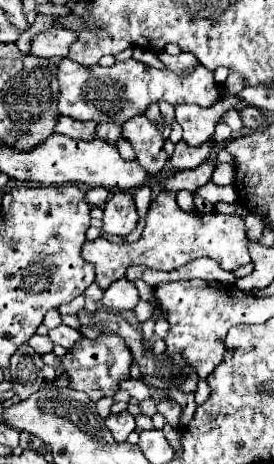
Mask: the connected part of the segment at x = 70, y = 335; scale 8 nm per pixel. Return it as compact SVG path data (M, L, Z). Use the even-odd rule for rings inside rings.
M60 324L60 326L54 328L54 330L50 330L48 336L50 336L50 340L52 340L54 344L64 346L66 350L70 350L70 346L74 346L74 342L80 342L80 340L82 340L82 334L80 334L78 330L74 330L74 328L70 328L70 326L64 326L64 324Z

